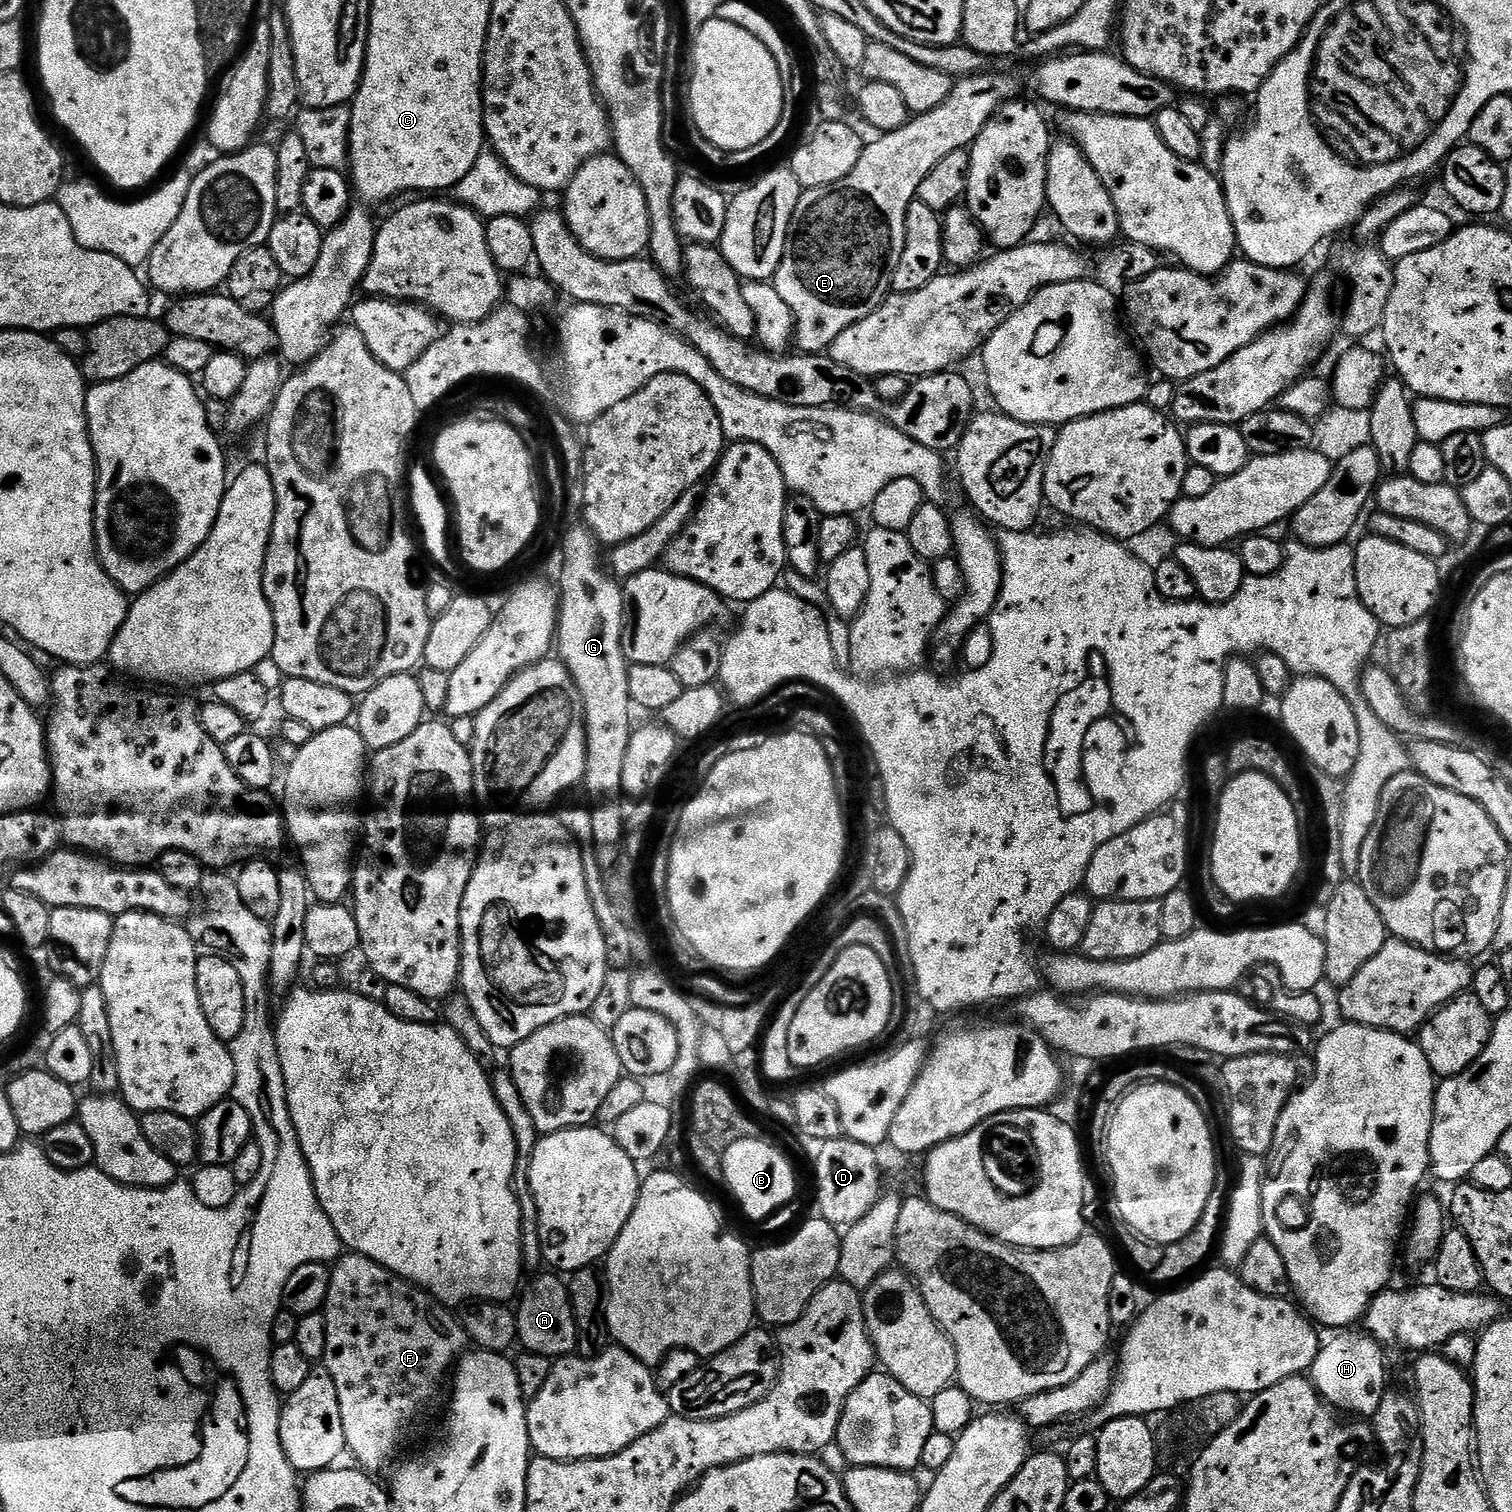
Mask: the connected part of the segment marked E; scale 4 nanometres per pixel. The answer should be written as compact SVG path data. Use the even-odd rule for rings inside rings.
M992 71L959 77L953 83L950 98L946 98L942 106L934 106L934 110L913 115L898 130L877 135L873 144L865 143L858 166L854 166L854 170L850 170L842 182L801 191L798 206L794 206L794 214L790 218L782 262L774 277L778 294L782 294L782 302L790 306L796 319L794 344L801 353L827 353L842 330L861 320L889 295L892 275L898 266L898 258L902 258L906 242L906 210L916 199L922 178L926 178L926 174L930 174L930 170L934 170L934 166L938 166L946 154L954 154L954 150L971 149L978 134L982 134L982 126L986 121L1001 106L1021 95L1020 84L1010 73Z

